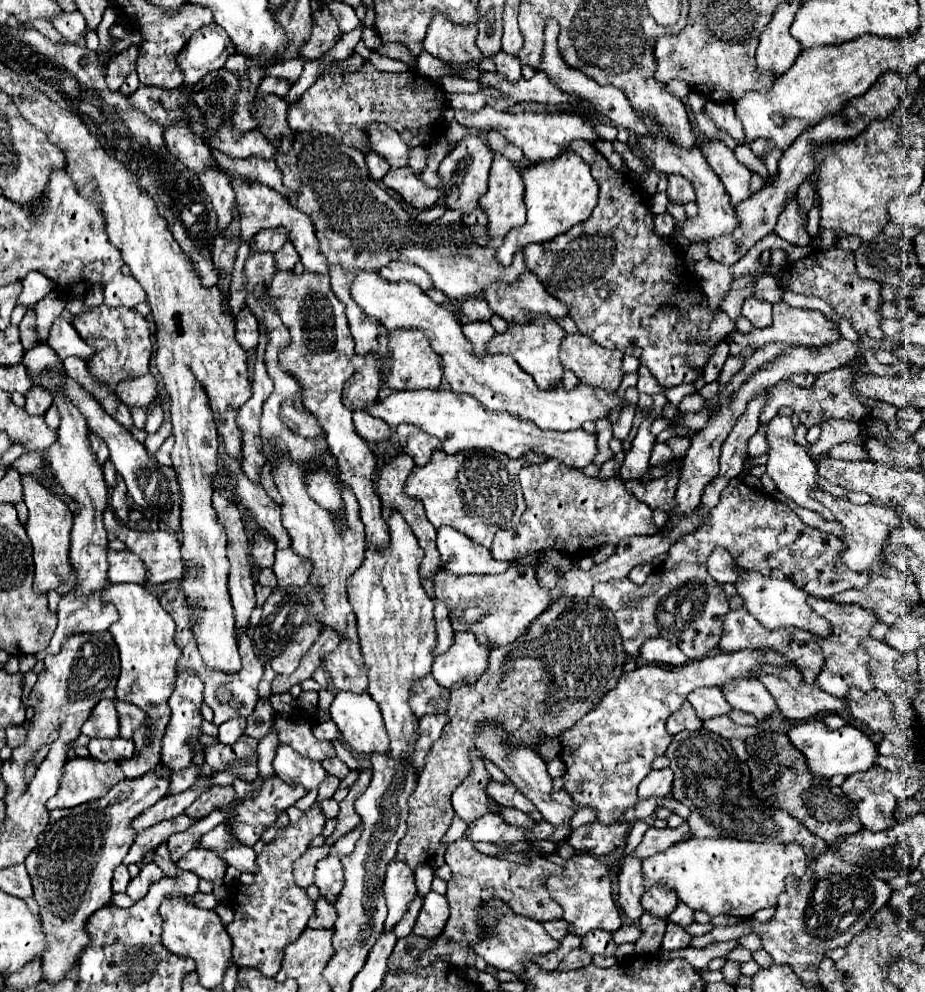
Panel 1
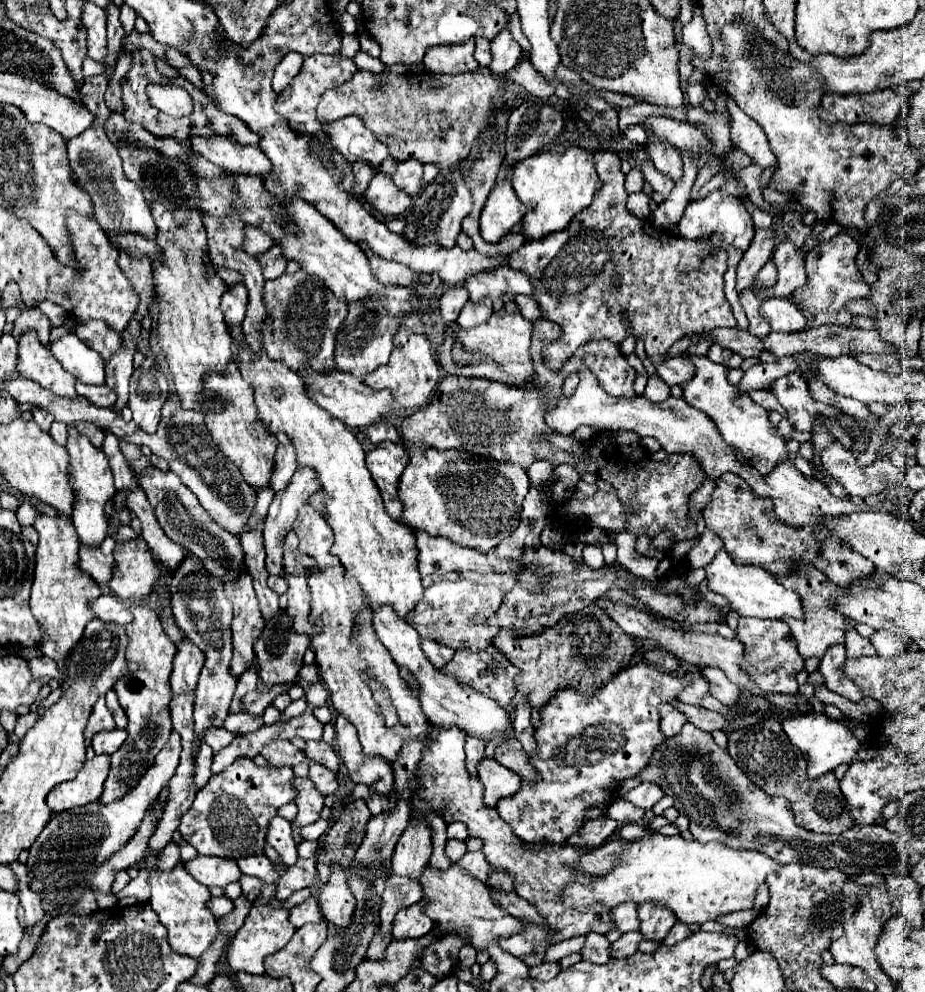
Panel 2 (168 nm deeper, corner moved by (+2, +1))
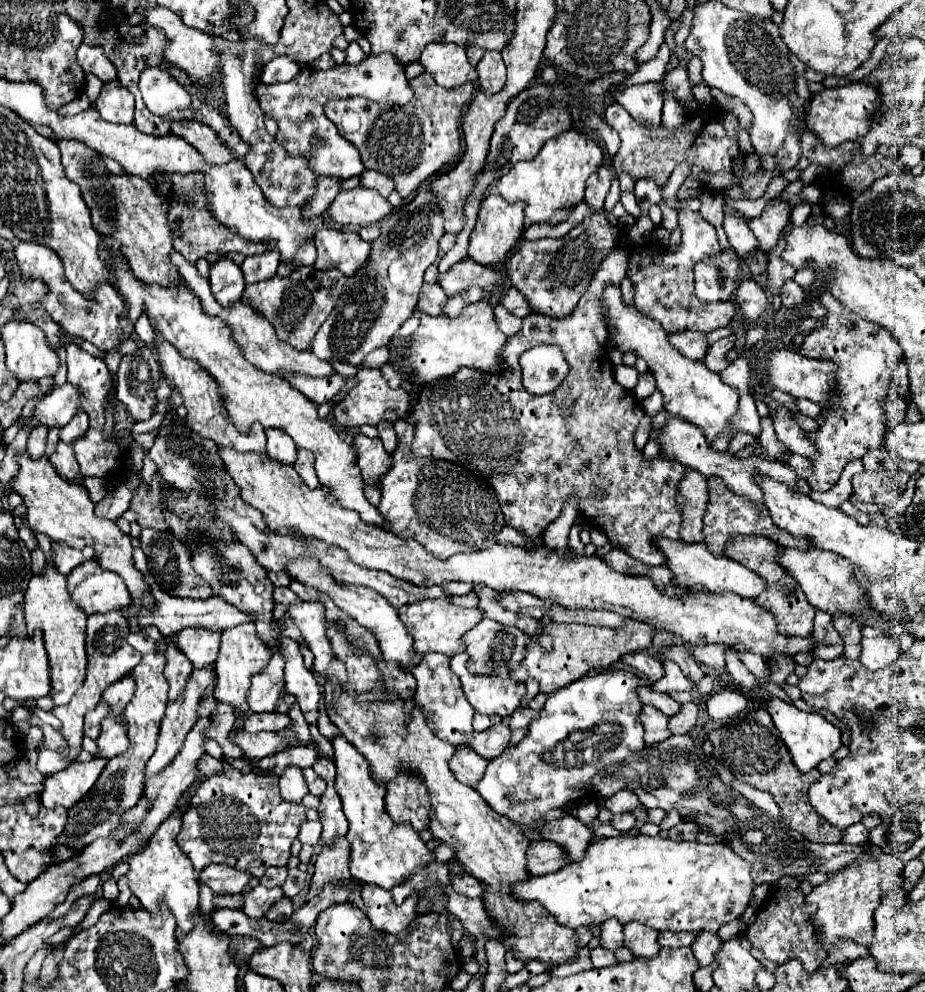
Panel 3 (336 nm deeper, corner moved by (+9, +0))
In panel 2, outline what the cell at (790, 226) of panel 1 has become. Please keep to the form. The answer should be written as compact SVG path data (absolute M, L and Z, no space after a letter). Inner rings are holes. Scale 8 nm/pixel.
M784 239L776 251L774 261L778 267L778 283L768 291L762 293L758 289L752 289L759 297L786 297L800 289L806 283L806 269L804 269L804 253L798 249L790 239Z

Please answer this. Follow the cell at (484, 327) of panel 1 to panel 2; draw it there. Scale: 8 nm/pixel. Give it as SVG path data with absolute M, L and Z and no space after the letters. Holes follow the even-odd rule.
M482 299L480 303L468 301L468 305L464 305L456 323L464 329L470 329L470 327L476 327L480 323L486 323L492 317L492 313L494 311L492 311L492 301L490 299Z

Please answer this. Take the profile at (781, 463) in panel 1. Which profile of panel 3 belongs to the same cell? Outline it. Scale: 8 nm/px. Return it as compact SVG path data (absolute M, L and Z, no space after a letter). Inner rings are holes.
M605 286L603 290L603 316L607 320L607 328L613 328L609 334L609 340L613 342L613 348L627 354L633 352L637 358L643 358L647 362L647 370L655 376L657 390L663 394L663 408L671 416L681 416L683 420L689 420L697 428L705 432L705 438L709 444L725 430L727 420L731 420L739 406L739 394L735 388L727 386L717 372L711 372L703 360L689 360L681 352L677 352L669 342L667 334L657 324L657 320L649 320L647 316L641 316L633 304L625 304L621 298L619 286Z

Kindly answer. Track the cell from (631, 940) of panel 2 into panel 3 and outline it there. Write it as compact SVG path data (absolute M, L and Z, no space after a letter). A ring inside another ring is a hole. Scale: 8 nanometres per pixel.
M601 946L591 950L591 960L593 960L593 968L605 968L605 966L615 966L617 964L613 952L609 952Z

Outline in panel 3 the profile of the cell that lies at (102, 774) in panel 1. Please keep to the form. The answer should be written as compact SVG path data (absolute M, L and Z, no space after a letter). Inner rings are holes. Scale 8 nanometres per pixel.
M93 758L89 762L75 762L69 768L47 776L41 804L45 808L71 808L91 790L91 786L103 772L105 764L105 758Z

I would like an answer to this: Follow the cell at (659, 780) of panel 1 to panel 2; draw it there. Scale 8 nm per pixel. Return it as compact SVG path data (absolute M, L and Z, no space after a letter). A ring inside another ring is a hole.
M644 781L636 789L632 789L624 795L624 799L628 799L630 803L634 803L638 807L644 807L644 809L652 809L652 805L656 801L660 801L662 797L664 797L664 793L658 787L658 783L654 783L654 781Z

